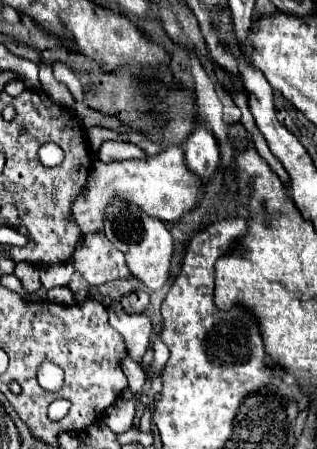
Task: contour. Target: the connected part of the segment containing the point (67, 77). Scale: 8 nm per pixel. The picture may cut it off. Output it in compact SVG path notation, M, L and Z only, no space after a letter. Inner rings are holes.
M55 61L53 63L53 75L55 75L57 81L61 81L61 83L65 83L69 87L69 91L75 97L75 101L83 101L83 87L81 87L75 71L69 65L65 65L61 61Z

